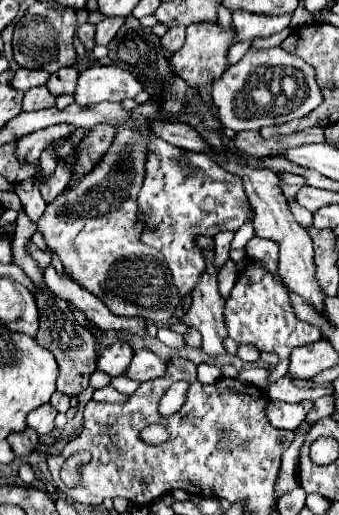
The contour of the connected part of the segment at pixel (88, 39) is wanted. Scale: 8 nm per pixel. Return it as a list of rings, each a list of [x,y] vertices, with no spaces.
[[[86,23],[86,25],[80,25],[80,27],[78,27],[78,37],[80,37],[82,45],[84,45],[88,51],[94,49],[94,33],[96,33],[96,29],[94,29],[92,23]]]

